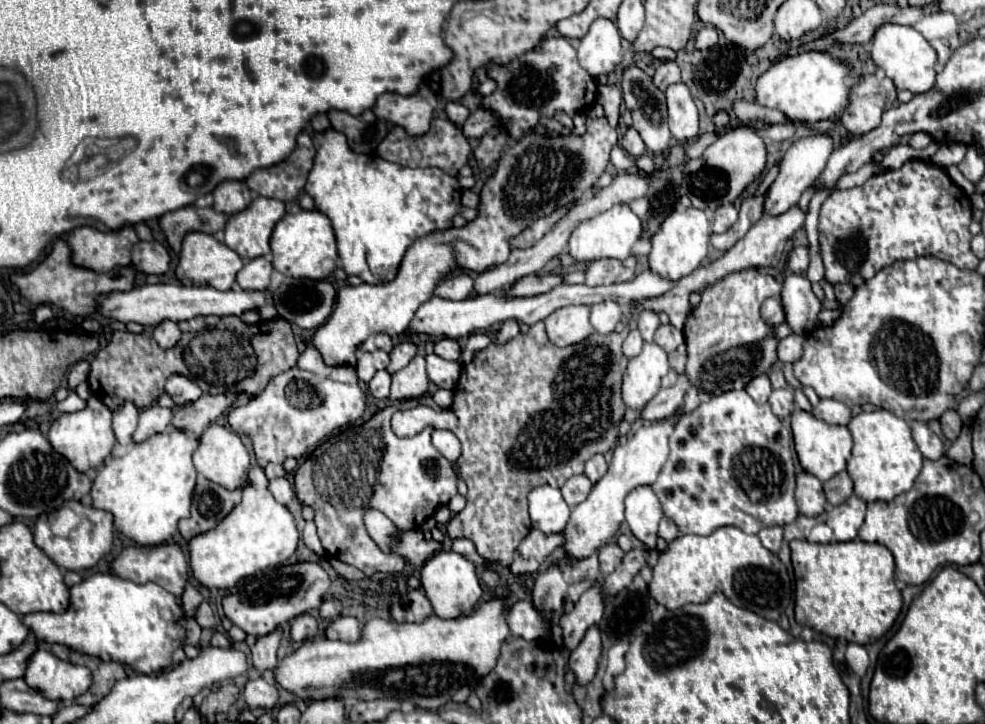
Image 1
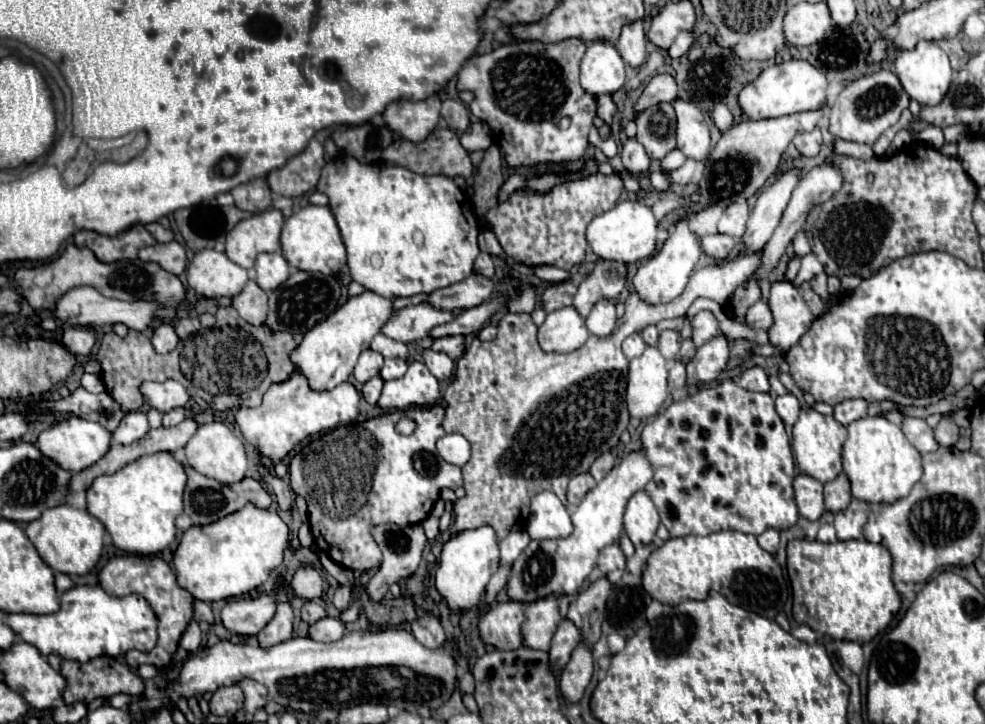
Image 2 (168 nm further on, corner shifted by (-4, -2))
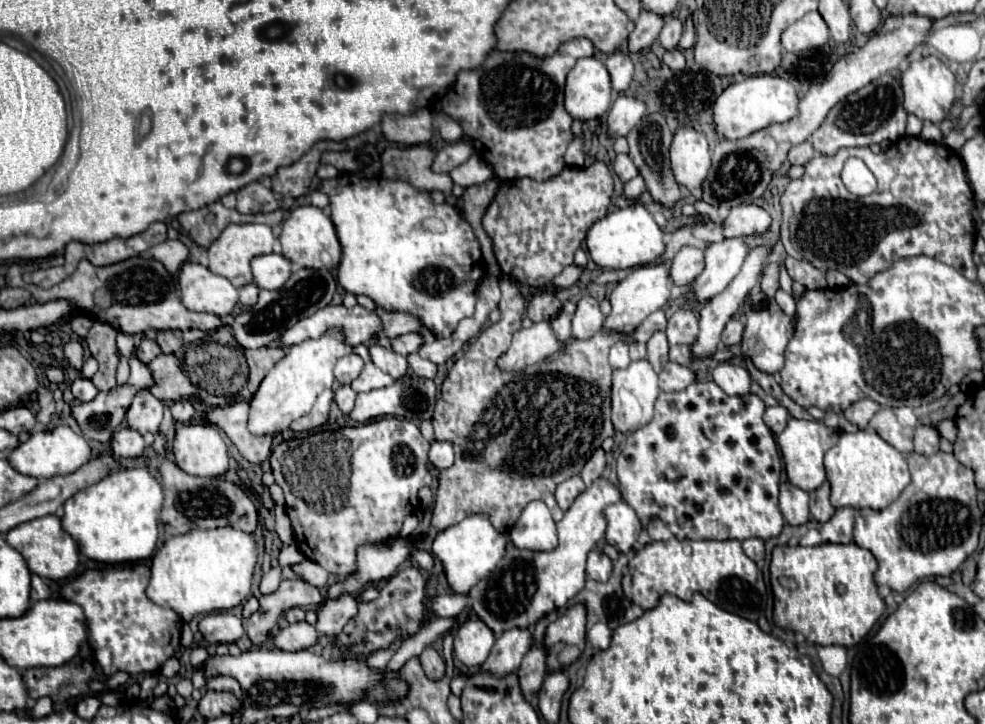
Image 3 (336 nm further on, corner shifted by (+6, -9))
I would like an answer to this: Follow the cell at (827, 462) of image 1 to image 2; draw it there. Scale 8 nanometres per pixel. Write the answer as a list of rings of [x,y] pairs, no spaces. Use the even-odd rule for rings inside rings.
[[[812,408],[802,410],[792,430],[792,450],[796,454],[798,468],[820,482],[830,482],[842,472],[842,446],[846,438],[848,438],[846,428],[840,426],[832,416],[818,414]]]

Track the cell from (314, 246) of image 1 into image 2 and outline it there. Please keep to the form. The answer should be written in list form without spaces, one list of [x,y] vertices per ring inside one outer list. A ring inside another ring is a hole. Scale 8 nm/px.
[[[308,204],[300,212],[292,214],[282,228],[280,236],[282,256],[286,262],[304,272],[322,272],[322,274],[338,274],[346,264],[346,250],[340,238],[340,230],[328,206],[312,206]]]

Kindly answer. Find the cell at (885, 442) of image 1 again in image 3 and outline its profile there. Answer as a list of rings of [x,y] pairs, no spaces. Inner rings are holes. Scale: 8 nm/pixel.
[[[874,429],[842,433],[840,441],[824,455],[824,467],[832,487],[830,503],[836,509],[886,509],[886,505],[890,505],[910,485],[906,459],[898,449],[894,449],[878,433],[874,433]]]

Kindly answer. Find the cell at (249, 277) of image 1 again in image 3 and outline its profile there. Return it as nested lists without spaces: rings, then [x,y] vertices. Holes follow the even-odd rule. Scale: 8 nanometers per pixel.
[[[270,253],[254,257],[252,273],[254,283],[260,289],[282,289],[282,285],[292,275],[292,261],[288,261],[282,253]]]

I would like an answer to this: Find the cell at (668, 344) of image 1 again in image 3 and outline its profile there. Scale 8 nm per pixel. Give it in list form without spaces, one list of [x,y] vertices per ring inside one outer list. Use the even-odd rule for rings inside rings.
[[[656,331],[650,341],[648,341],[648,361],[652,363],[654,371],[660,373],[662,367],[668,361],[668,341],[666,341],[666,333]]]

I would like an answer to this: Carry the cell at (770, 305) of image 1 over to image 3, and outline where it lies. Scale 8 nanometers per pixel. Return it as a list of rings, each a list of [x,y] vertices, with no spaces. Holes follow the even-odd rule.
[[[730,319],[722,331],[722,343],[724,345],[738,345],[742,341],[742,331],[744,331],[744,323],[740,323],[738,319]]]

